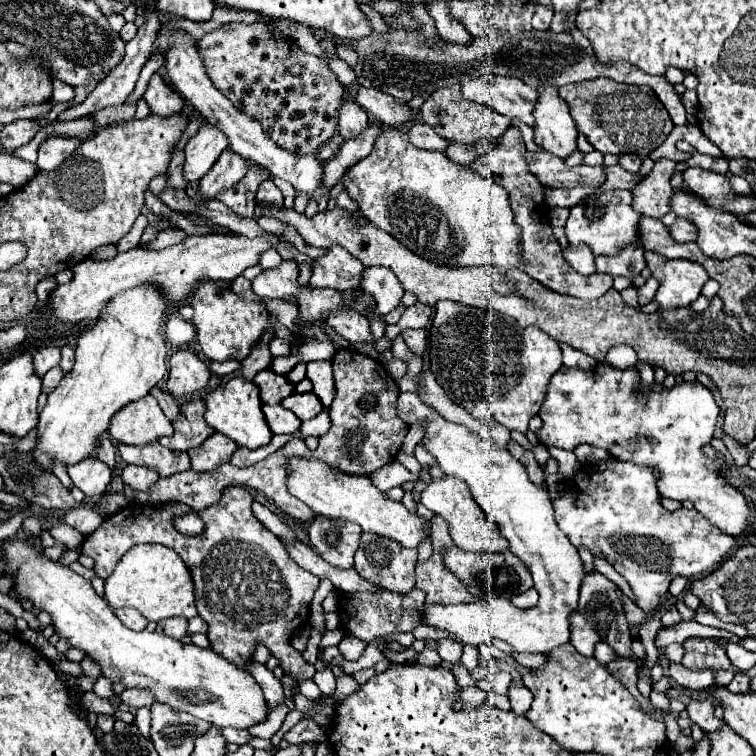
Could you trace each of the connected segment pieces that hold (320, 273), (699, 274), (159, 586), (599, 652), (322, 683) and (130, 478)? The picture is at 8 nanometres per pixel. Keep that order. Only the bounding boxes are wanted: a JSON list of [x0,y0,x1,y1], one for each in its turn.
[[312,245,364,291],[646,251,710,309],[106,545,196,621],[594,643,620,665],[314,669,336,697],[122,465,158,491]]

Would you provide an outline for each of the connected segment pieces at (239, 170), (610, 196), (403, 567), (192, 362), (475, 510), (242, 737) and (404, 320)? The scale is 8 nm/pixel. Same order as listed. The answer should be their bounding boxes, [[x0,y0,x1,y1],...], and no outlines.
[[200,149,248,199],[566,189,642,255],[354,533,418,593],[166,349,210,397],[420,475,508,551],[222,729,252,745],[396,301,432,331]]

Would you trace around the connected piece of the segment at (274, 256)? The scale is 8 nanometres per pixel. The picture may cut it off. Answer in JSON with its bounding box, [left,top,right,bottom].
[259,249,283,269]

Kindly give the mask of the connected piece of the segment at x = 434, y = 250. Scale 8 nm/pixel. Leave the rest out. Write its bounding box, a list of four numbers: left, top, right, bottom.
[340,127,520,269]

